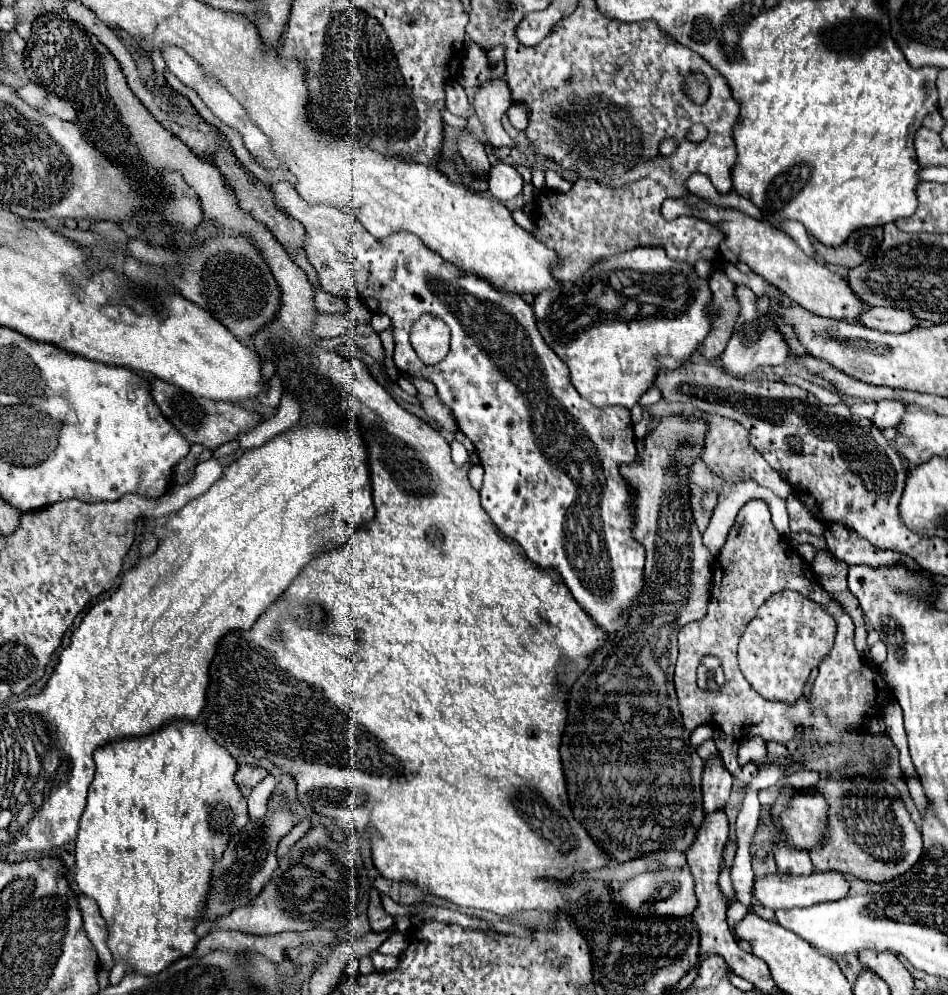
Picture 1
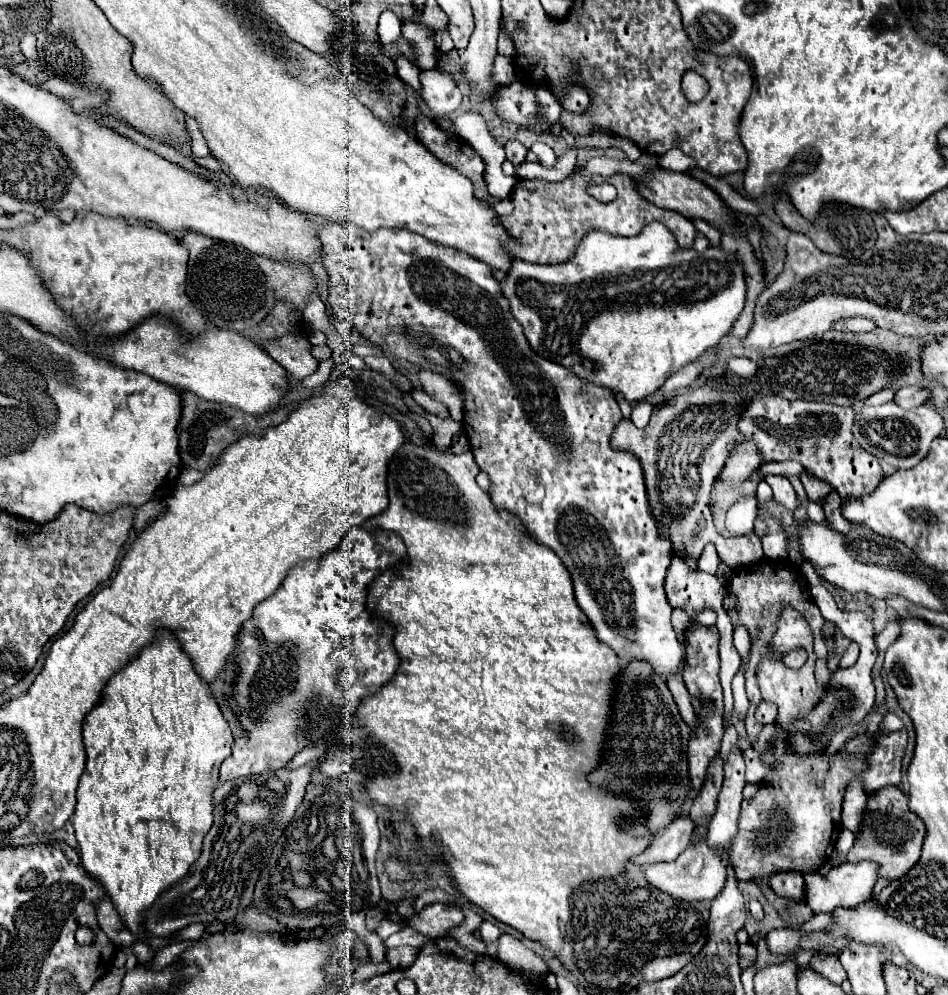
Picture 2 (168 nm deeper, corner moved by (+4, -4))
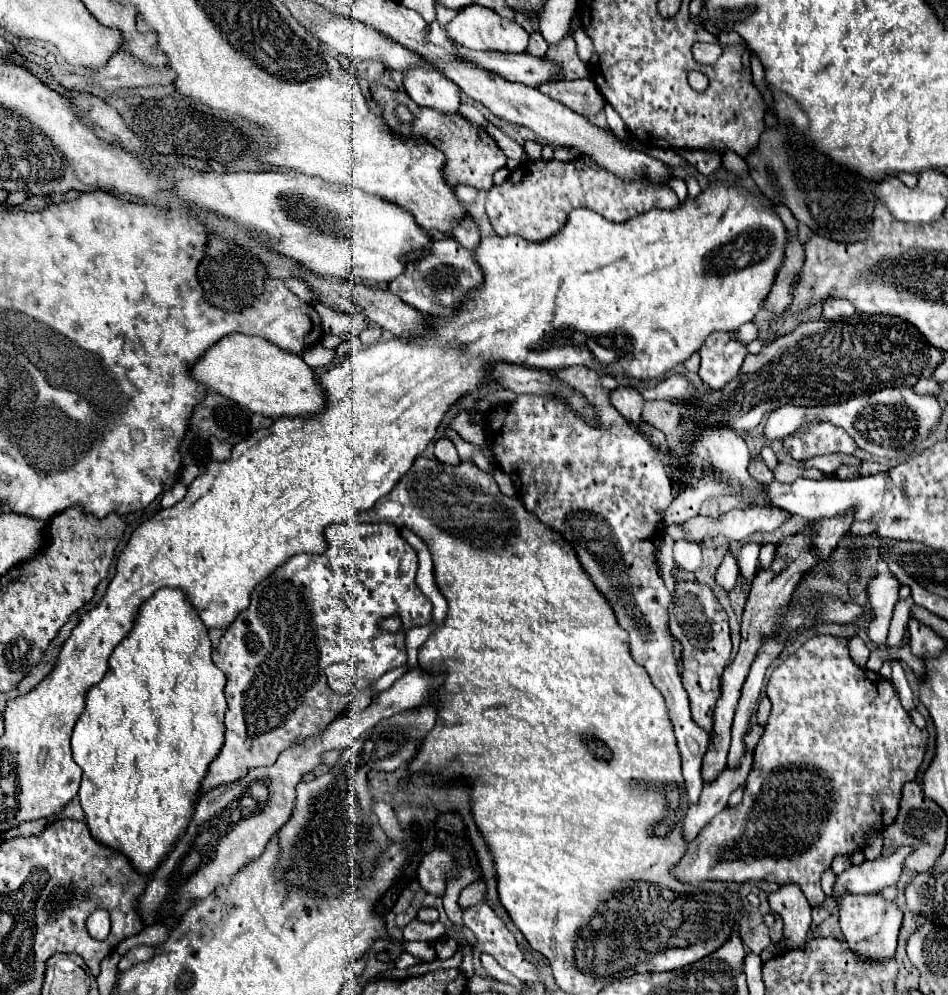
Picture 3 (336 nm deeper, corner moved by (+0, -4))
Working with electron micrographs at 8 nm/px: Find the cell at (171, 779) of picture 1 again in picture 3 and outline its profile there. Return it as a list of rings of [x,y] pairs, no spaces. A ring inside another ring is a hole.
[[[162,588],[142,604],[132,632],[114,648],[106,676],[88,690],[86,710],[72,734],[74,760],[84,770],[80,806],[92,838],[124,854],[140,876],[154,874],[192,820],[208,764],[224,744],[224,684],[226,676],[212,662],[210,638],[198,614],[180,590]]]

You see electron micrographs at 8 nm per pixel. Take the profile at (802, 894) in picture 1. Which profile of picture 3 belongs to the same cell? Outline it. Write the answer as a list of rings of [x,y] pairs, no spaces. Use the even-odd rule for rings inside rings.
[[[900,848],[892,856],[880,856],[876,860],[866,860],[860,866],[850,866],[836,876],[834,882],[834,900],[840,902],[846,894],[876,894],[882,888],[888,888],[898,882],[902,874],[904,858],[912,848]]]

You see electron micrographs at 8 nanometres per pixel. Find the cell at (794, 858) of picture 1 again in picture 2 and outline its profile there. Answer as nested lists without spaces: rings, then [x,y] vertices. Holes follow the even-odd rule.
[[[780,872],[770,876],[770,888],[776,892],[776,896],[794,900],[798,904],[804,902],[806,882],[800,876],[800,872]]]

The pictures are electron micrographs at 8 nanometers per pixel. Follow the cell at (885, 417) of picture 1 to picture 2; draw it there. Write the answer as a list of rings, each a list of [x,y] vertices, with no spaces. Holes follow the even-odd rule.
[[[912,384],[912,386],[900,388],[894,402],[898,402],[904,410],[912,410],[912,408],[918,408],[920,404],[928,402],[930,396],[932,396],[932,388],[926,388],[926,386],[920,386],[920,384]]]

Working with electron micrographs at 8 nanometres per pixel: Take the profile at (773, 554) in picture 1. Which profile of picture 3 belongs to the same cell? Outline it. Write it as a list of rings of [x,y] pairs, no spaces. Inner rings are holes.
[[[750,462],[748,472],[750,472],[758,482],[762,482],[762,484],[770,484],[770,482],[774,480],[772,470],[770,470],[764,462]]]

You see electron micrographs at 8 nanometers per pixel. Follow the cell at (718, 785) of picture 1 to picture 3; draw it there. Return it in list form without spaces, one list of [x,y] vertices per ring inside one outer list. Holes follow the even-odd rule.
[[[680,582],[676,584],[676,596],[670,604],[670,630],[674,638],[682,644],[682,682],[690,696],[690,708],[694,722],[712,734],[712,712],[716,700],[720,698],[720,676],[730,664],[730,630],[728,616],[722,606],[716,602],[712,590],[698,582]]]

